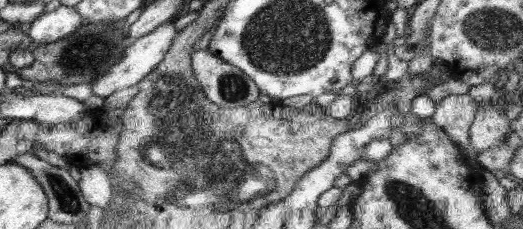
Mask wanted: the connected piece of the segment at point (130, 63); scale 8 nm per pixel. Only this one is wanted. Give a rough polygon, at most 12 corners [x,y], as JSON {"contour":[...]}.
{"contour":[[174,20],[130,41],[121,60],[91,82],[107,98],[139,84],[169,52]]}

